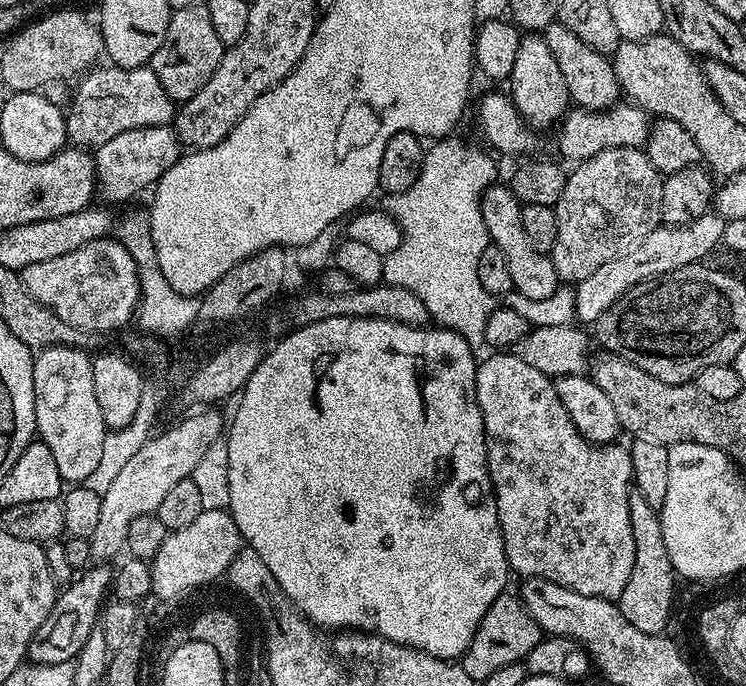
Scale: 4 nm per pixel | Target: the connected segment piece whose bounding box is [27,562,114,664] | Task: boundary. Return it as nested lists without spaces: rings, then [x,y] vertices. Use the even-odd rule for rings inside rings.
[[[100,562],[83,569],[72,583],[57,595],[52,613],[48,615],[46,622],[42,622],[28,647],[27,659],[31,663],[66,664],[75,661],[82,646],[86,646],[86,638],[90,638],[90,634],[97,631],[106,597],[113,587],[114,572],[108,567],[107,563]]]

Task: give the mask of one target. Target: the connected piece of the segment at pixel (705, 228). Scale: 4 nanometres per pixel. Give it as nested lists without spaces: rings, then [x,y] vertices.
[[[709,210],[689,224],[673,224],[671,226],[658,226],[638,246],[626,250],[626,254],[618,254],[618,258],[610,258],[610,262],[598,266],[590,278],[579,281],[576,290],[576,320],[581,325],[595,325],[598,317],[608,309],[626,290],[638,286],[642,282],[652,280],[655,276],[670,274],[670,270],[678,270],[682,266],[699,264],[707,261],[708,255],[715,248],[721,247],[720,239],[724,229],[725,219],[715,211]]]

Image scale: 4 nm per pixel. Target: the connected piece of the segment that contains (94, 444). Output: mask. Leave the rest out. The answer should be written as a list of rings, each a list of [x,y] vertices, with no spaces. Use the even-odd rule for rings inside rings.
[[[42,348],[35,353],[32,369],[38,439],[50,446],[60,477],[69,485],[83,485],[98,467],[106,435],[102,409],[94,398],[92,356],[82,348]]]

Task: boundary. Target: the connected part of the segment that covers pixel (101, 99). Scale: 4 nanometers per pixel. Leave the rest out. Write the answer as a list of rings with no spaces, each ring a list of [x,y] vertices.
[[[151,66],[107,67],[97,67],[89,71],[79,81],[81,84],[75,85],[72,103],[66,112],[68,139],[73,145],[95,146],[110,142],[110,138],[122,134],[122,130],[138,130],[173,123],[178,111],[177,101],[172,100],[166,90],[162,90],[162,82],[158,82],[158,74],[154,74]]]

